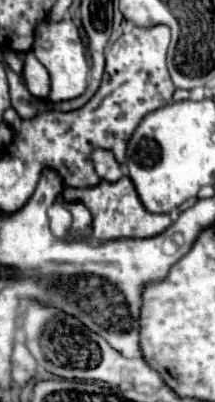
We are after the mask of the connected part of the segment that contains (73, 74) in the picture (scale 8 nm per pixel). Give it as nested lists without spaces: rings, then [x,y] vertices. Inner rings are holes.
[[[65,17],[59,23],[49,21],[49,19],[43,21],[35,29],[33,53],[47,67],[47,71],[51,75],[51,93],[49,93],[49,99],[53,103],[75,99],[75,97],[79,97],[87,89],[89,65],[87,65],[87,59],[85,59],[85,45],[83,45],[83,41],[79,37],[77,25],[69,17]]]

